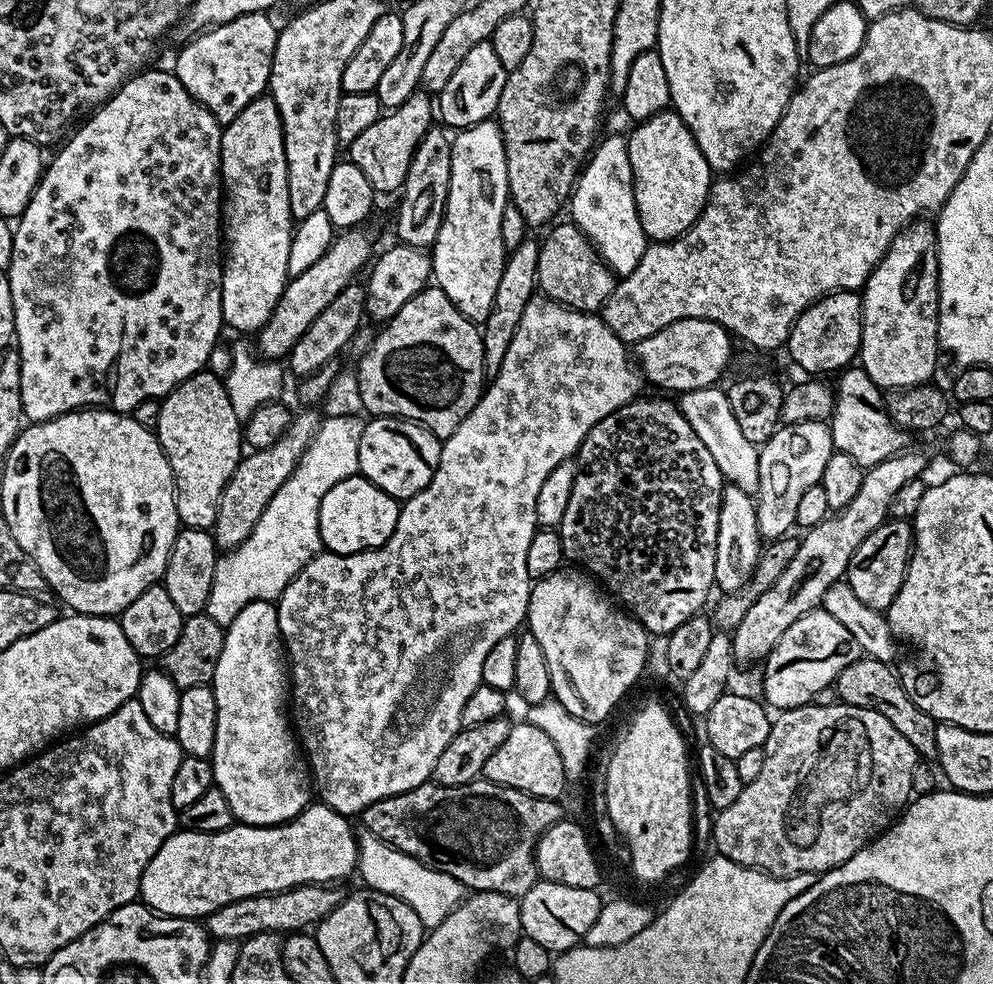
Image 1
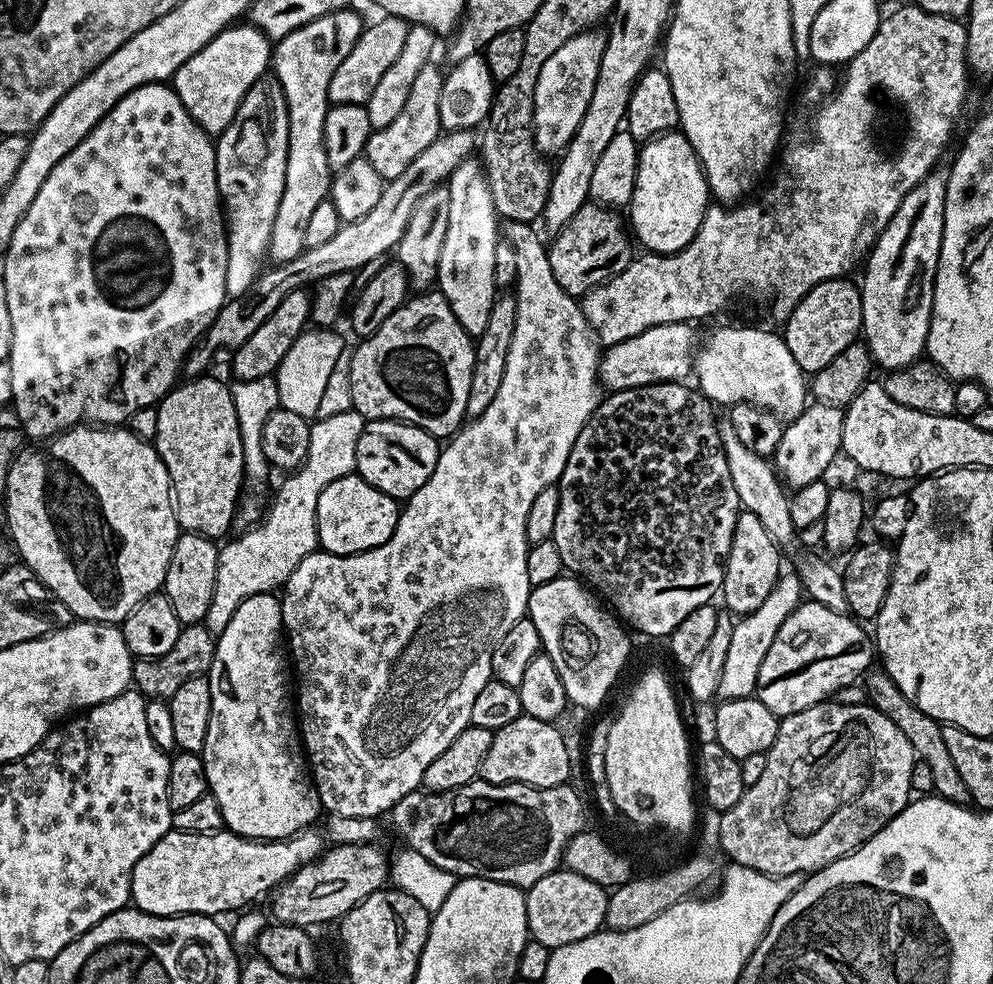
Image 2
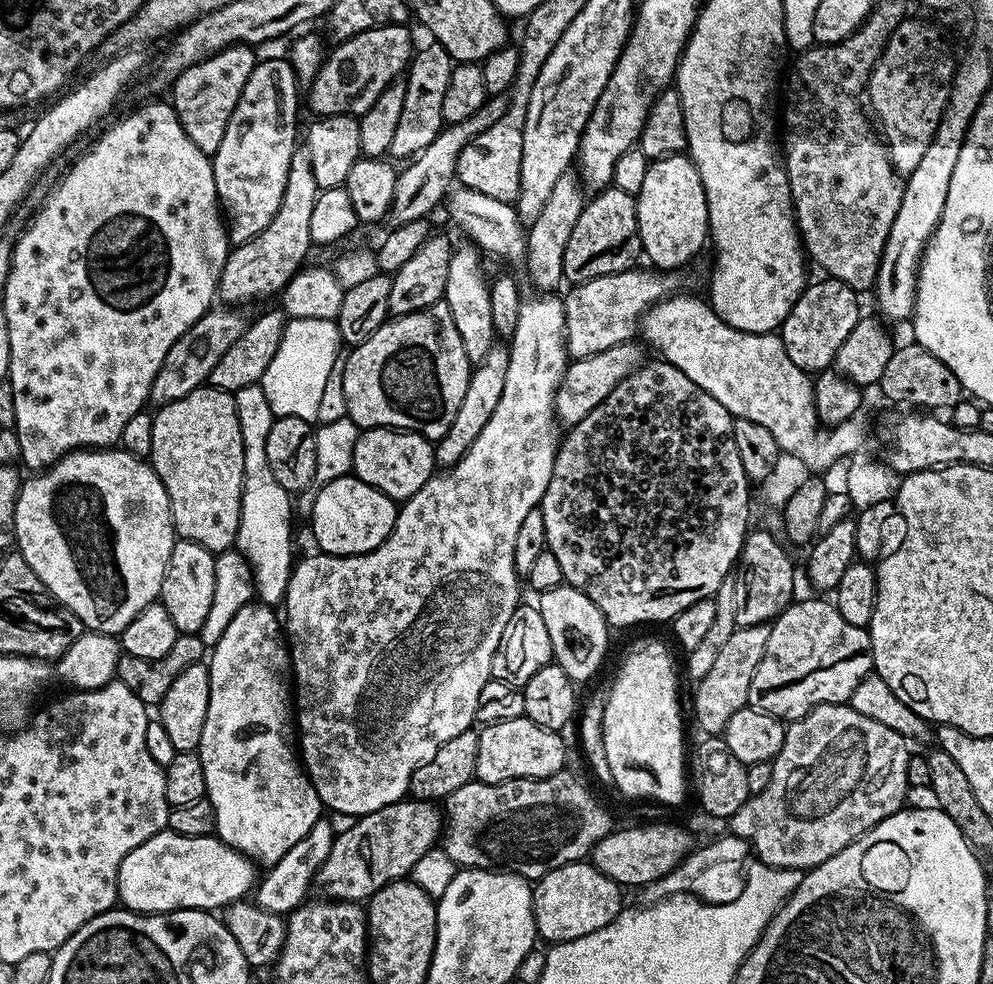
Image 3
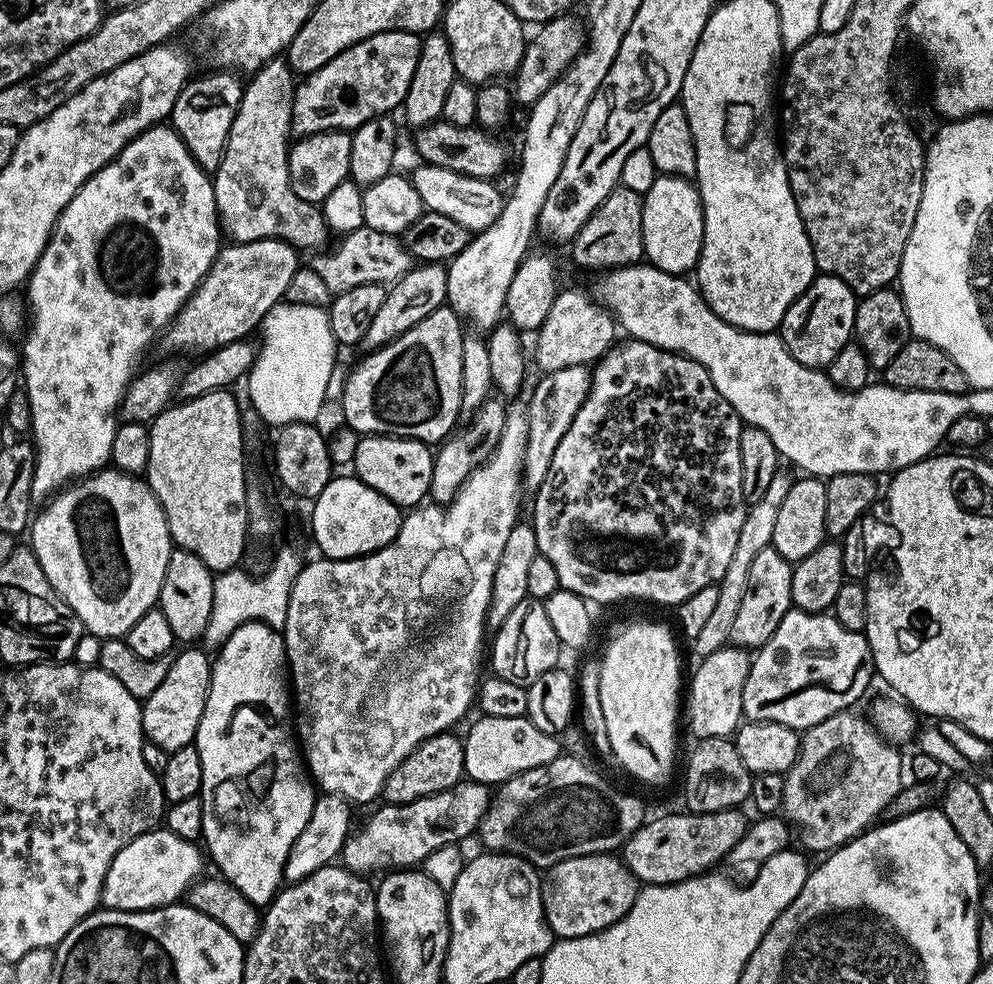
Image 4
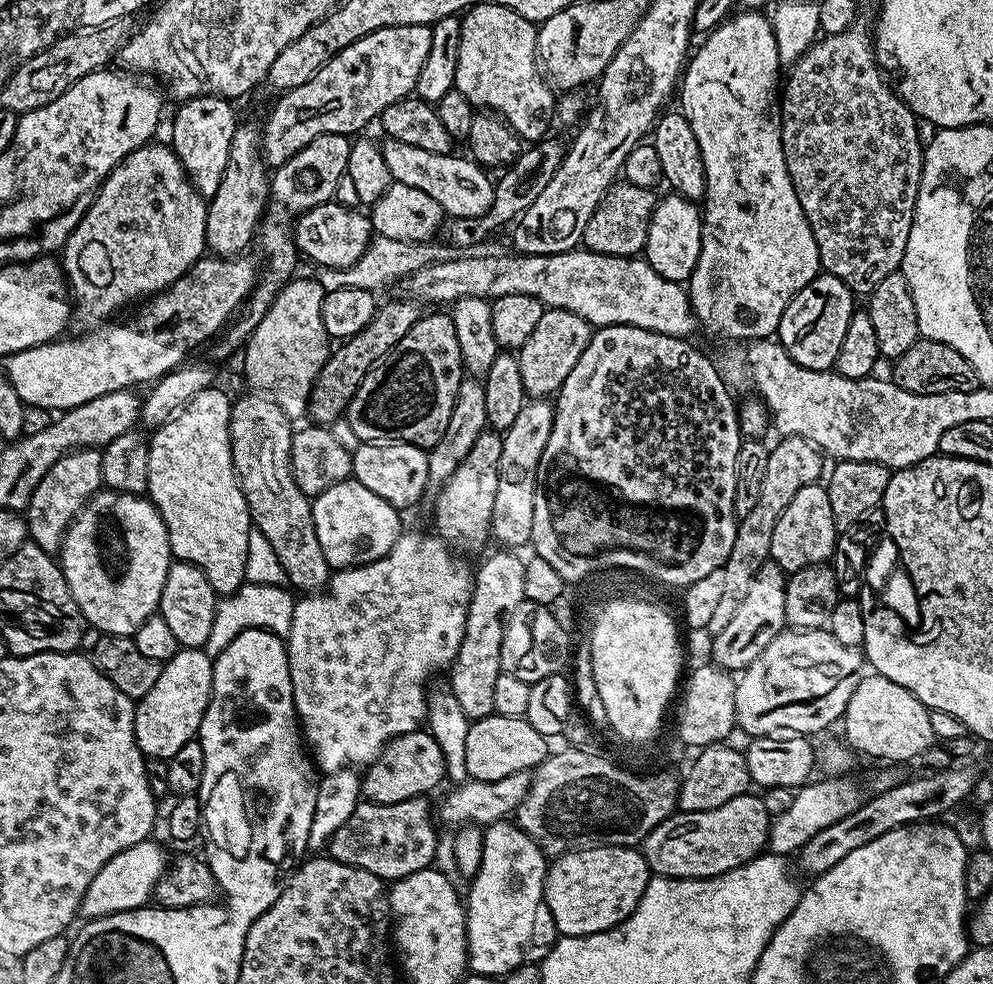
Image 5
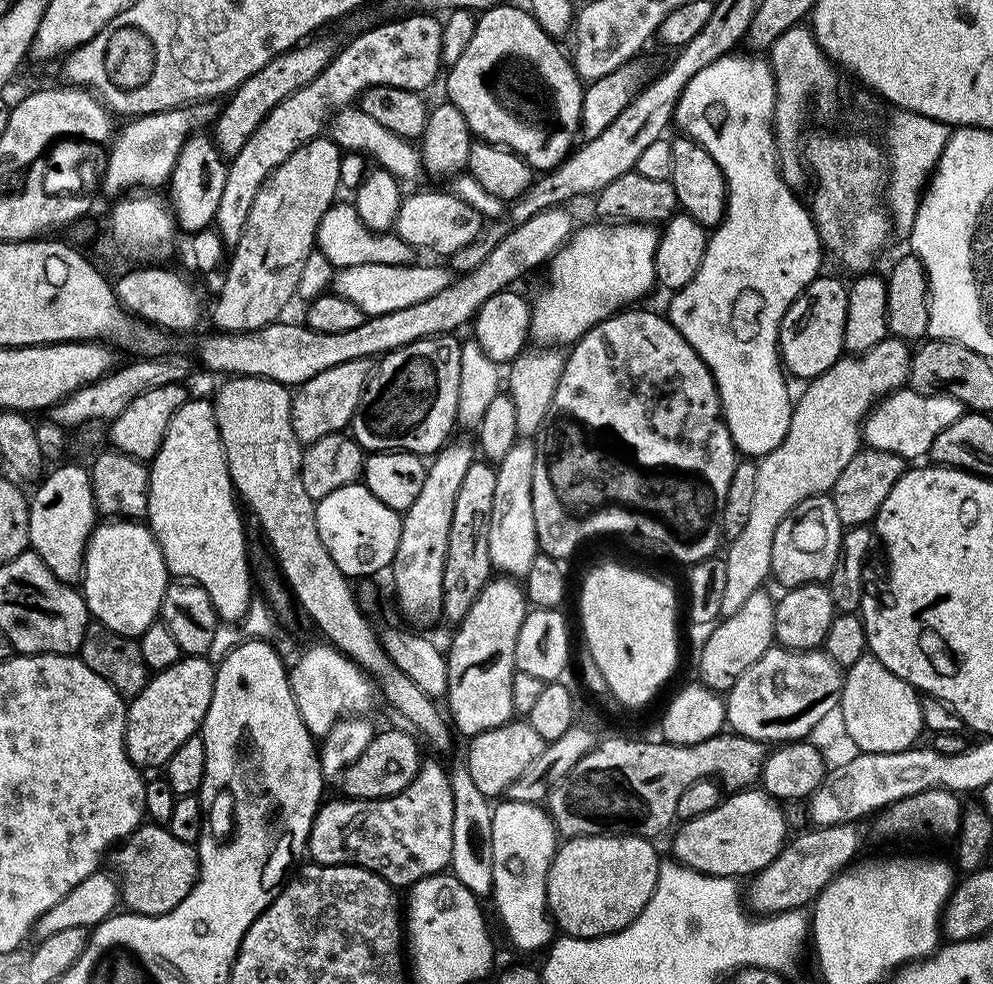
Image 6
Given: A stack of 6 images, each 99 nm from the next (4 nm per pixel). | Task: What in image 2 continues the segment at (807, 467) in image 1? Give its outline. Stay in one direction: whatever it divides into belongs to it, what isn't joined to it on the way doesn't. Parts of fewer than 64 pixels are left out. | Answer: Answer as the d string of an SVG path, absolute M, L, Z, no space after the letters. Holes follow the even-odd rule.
M809 403L794 419L784 425L782 442L774 457L774 467L783 483L795 490L821 479L824 471L841 455L844 408L834 404Z

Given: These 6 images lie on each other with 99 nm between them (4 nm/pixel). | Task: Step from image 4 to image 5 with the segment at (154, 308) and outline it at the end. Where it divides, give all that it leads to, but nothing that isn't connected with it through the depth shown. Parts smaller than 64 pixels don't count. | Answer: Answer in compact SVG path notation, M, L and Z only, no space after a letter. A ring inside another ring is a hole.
M149 142L135 148L115 168L95 193L92 205L76 224L62 244L62 267L70 285L71 295L77 309L93 312L96 316L112 318L119 308L135 305L145 298L151 298L192 269L194 262L205 255L206 214L208 206L205 197L200 196L184 173L182 162L173 154L167 143ZM81 448L78 452L68 452L41 480L36 481L36 489L26 509L26 523L31 543L42 546L42 550L59 553L68 525L84 509L84 503L101 491L104 479L100 465L100 452L94 448Z

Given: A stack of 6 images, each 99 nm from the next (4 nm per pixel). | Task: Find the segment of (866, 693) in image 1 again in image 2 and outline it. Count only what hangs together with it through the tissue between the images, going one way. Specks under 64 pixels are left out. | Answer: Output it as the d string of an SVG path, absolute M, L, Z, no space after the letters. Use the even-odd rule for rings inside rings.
M883 670L869 671L863 677L862 685L867 692L867 703L877 708L882 714L886 714L890 722L894 722L894 726L898 726L898 730L906 734L906 742L910 742L910 746L915 750L916 759L924 760L926 766L930 766L934 778L932 792L944 800L967 805L972 800L972 795L970 790L966 790L966 782L962 782L962 774L958 774L958 766L954 766L954 758L950 758L946 738L942 738L940 721L930 718L930 714L922 714L922 710L918 710L918 706L914 706L914 702L910 702L910 698L906 698L906 694L898 690L898 686L894 686L888 673Z

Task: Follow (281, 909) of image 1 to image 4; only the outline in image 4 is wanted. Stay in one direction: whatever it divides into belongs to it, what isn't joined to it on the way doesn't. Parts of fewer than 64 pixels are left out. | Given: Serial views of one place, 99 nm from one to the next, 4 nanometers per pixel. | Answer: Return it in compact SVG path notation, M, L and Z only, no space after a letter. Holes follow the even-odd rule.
M463 780L449 790L414 802L384 804L358 832L353 831L344 844L342 864L350 872L368 876L370 872L400 870L421 865L434 850L457 844L479 829L481 818L491 800L491 789L484 784Z

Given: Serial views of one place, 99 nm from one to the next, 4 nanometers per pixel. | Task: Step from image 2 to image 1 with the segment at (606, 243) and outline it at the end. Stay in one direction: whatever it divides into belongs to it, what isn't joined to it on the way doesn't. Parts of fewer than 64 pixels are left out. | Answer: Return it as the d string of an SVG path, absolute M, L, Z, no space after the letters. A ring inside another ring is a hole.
M556 222L547 229L548 237L539 241L538 278L539 291L554 302L565 304L576 312L599 313L605 302L614 294L617 275L600 259L595 244L584 236L576 224Z

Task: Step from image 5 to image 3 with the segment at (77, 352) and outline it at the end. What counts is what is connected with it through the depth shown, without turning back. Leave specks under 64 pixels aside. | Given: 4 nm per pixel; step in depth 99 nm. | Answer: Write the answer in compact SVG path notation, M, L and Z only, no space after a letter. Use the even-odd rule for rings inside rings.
M307 155L293 156L284 181L282 206L278 214L274 214L270 226L244 244L235 245L228 253L218 289L219 299L225 305L245 306L251 300L264 300L272 295L275 297L294 278L296 272L305 267L308 251L314 248L310 238L310 213L314 210L316 195L320 191L322 189L318 182L314 182L314 170Z

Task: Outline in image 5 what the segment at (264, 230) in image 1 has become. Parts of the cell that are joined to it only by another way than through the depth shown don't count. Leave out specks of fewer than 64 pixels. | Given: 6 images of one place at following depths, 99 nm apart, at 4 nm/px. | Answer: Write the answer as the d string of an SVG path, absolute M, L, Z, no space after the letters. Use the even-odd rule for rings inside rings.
M241 123L230 146L230 162L226 162L226 174L222 174L222 186L218 194L207 201L206 238L209 253L220 258L236 258L248 243L253 243L260 227L264 209L270 195L270 176L260 151L261 129L252 124ZM265 172L265 173L264 173ZM330 199L296 217L294 235L299 255L309 256L313 265L321 268L344 269L354 266L374 236L371 219L360 211L359 207L348 208L344 204L337 204L335 199Z

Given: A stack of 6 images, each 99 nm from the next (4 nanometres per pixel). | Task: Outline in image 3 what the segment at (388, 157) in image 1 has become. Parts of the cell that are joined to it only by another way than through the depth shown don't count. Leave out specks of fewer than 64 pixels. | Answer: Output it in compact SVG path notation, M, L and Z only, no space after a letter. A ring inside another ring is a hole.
M428 42L424 49L413 55L407 69L404 84L402 118L398 118L398 130L394 130L394 142L390 142L390 153L395 156L415 157L430 142L434 142L441 128L445 127L442 118L442 98L446 98L446 86L450 86L450 74L454 61L446 50L435 42Z

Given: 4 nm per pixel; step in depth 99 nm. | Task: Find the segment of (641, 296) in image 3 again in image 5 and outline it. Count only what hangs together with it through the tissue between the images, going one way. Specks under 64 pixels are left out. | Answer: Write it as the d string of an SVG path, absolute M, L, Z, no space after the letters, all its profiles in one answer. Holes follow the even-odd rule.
M549 308L544 311L542 318L538 318L538 326L534 326L534 334L518 349L525 393L532 398L548 398L559 393L566 382L566 374L570 374L574 362L582 358L582 350L586 350L593 331L593 325L570 310Z

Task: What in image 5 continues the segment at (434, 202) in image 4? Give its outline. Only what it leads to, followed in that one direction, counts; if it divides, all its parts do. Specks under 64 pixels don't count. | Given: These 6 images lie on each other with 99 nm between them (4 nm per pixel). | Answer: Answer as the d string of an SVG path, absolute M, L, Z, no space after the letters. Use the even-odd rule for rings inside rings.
M389 139L383 141L382 147L393 181L430 194L449 217L480 216L490 210L495 198L493 177L488 177L491 175L467 155L430 154L430 150L418 150L418 146L406 146L406 142Z

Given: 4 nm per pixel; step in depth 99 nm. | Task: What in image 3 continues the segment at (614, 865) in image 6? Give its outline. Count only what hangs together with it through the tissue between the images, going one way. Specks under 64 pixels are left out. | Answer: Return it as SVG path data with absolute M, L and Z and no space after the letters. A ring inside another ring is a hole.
M591 862L563 864L550 870L540 880L535 881L532 890L532 913L536 923L536 934L541 941L548 940L549 945L565 944L574 938L582 938L586 934L594 934L594 930L602 930L616 915L622 911L620 904L621 885L615 884L602 870L598 870Z

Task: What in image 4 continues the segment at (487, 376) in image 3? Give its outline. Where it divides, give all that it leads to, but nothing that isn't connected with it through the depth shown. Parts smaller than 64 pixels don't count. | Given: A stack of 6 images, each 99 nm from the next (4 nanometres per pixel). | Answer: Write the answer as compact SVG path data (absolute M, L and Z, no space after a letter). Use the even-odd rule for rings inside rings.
M486 399L482 402L482 406L478 411L471 413L469 420L472 421L464 429L461 427L455 434L449 435L435 449L432 462L432 477L430 478L430 486L428 487L428 496L431 503L447 506L456 497L458 490L466 482L469 474L475 468L479 468L488 459L488 455L496 449L498 438L502 438L504 419L507 416L508 408L503 399Z

